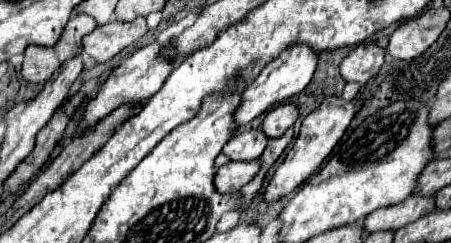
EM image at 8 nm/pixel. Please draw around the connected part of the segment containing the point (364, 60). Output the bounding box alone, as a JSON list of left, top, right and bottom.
[340,44,384,82]

